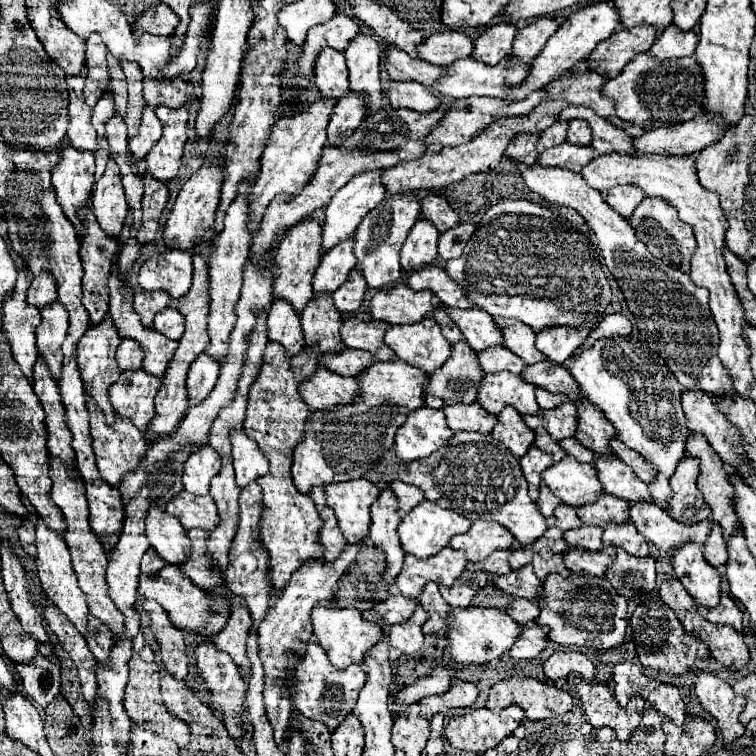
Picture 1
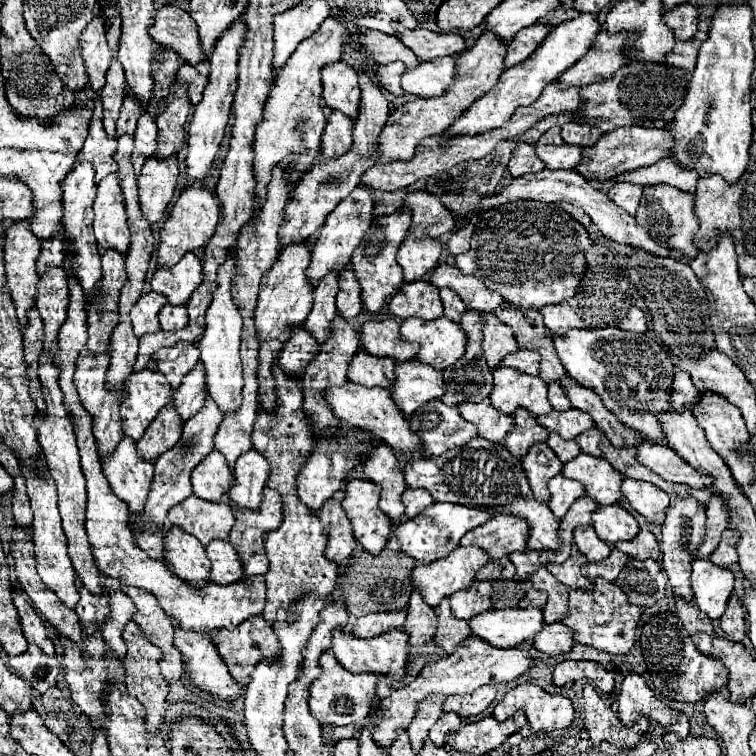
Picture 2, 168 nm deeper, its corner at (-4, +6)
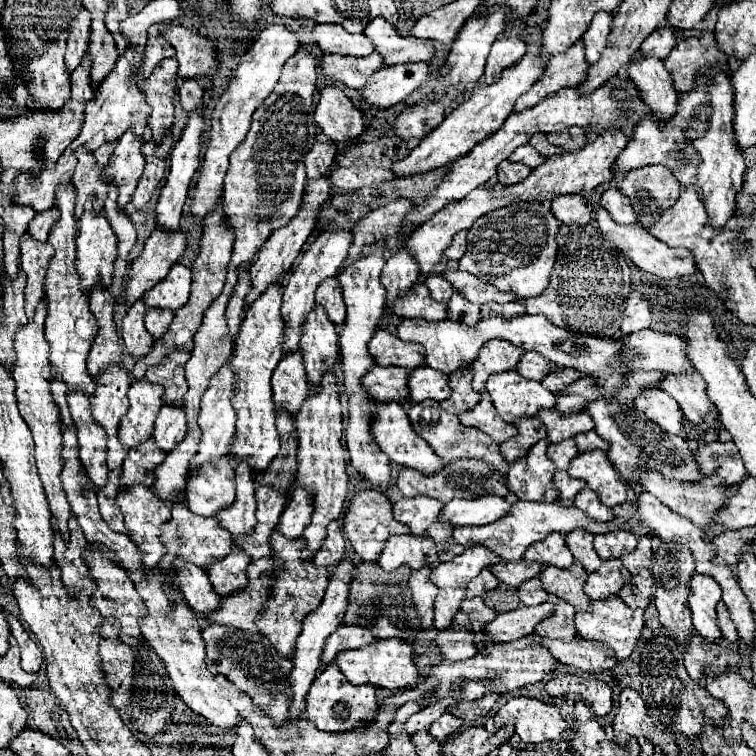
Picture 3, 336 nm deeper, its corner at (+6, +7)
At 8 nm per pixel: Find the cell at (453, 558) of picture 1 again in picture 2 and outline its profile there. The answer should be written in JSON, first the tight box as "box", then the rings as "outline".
{"box":[411,546,489,606],"outline":[[[457,546],[445,558],[439,558],[431,564],[417,564],[413,568],[413,574],[411,574],[411,584],[413,584],[415,590],[419,590],[423,600],[429,602],[429,606],[437,606],[443,596],[451,596],[453,592],[471,586],[471,582],[475,580],[477,570],[487,562],[489,562],[489,558],[487,558],[485,550],[475,548],[475,546],[465,546],[465,548]]]}

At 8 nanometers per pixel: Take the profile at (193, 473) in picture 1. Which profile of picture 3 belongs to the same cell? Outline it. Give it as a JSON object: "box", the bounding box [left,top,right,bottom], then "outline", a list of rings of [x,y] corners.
{"box":[185,457,235,517],"outline":[[[223,457],[217,465],[203,465],[197,475],[187,481],[185,505],[203,517],[215,517],[221,509],[235,501],[235,469],[231,459]]]}

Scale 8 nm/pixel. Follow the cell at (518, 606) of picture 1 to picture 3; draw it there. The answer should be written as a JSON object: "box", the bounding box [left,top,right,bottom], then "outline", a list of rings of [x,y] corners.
{"box":[519,577,549,605],"outline":[[[539,577],[527,579],[525,583],[519,585],[519,599],[523,605],[541,605],[545,603],[549,597],[549,593],[543,589]]]}

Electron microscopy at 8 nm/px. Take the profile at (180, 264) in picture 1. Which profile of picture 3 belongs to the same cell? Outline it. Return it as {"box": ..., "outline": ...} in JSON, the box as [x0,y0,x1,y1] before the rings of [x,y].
{"box":[143,265,191,311],"outline":[[[173,265],[169,275],[159,281],[149,293],[145,293],[143,303],[147,307],[159,307],[177,311],[189,301],[189,289],[191,289],[191,269],[185,265]]]}

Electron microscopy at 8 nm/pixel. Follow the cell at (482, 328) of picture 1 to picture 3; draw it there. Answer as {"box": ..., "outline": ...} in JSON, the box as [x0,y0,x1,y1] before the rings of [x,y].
{"box":[473,341,523,391],"outline":[[[489,341],[485,343],[485,349],[481,349],[477,361],[473,361],[473,389],[485,391],[485,381],[493,373],[513,371],[517,369],[523,349],[517,349],[515,345],[509,345],[507,341]]]}

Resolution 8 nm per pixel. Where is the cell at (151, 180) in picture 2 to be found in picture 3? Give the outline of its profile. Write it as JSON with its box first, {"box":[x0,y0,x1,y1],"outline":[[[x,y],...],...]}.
{"box":[131,131,173,207],"outline":[[[170,131],[166,134],[166,143],[159,147],[156,147],[153,141],[143,143],[141,152],[145,159],[145,167],[143,175],[141,175],[139,183],[137,183],[137,189],[133,193],[133,199],[131,199],[131,203],[135,207],[145,205],[151,199],[155,187],[161,183],[161,179],[166,174],[168,167],[168,156],[172,144],[173,135]]]}

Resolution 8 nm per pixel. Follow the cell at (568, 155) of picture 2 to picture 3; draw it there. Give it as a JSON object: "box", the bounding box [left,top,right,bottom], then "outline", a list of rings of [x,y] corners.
{"box":[509,145,545,165],"outline":[[[521,145],[517,147],[511,155],[509,155],[509,161],[515,161],[515,163],[525,163],[525,165],[541,165],[545,161],[545,157],[541,157],[531,145]]]}

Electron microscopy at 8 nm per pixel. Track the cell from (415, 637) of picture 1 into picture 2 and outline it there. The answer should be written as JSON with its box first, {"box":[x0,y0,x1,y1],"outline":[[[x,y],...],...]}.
{"box":[403,592,435,646],"outline":[[[413,592],[407,608],[407,620],[403,624],[403,630],[409,634],[409,646],[425,644],[435,636],[435,612],[433,608],[423,602],[421,594]]]}

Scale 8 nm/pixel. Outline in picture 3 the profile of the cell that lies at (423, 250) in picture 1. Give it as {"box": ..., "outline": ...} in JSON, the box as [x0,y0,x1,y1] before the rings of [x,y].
{"box":[381,249,419,311],"outline":[[[399,249],[393,253],[381,273],[381,285],[387,291],[387,311],[393,307],[393,303],[403,297],[419,279],[417,261],[409,255],[407,249]]]}

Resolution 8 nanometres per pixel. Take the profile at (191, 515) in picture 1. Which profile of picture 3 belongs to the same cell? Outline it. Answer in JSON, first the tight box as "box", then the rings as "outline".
{"box":[159,503,231,577],"outline":[[[183,503],[171,507],[171,521],[167,521],[163,525],[161,543],[165,547],[165,557],[161,559],[159,569],[163,573],[167,573],[169,577],[173,577],[173,573],[175,573],[175,557],[179,557],[187,563],[193,563],[201,569],[207,569],[211,563],[221,561],[231,553],[229,533],[225,533],[225,529],[221,529],[217,525],[217,519],[215,517],[197,517]]]}

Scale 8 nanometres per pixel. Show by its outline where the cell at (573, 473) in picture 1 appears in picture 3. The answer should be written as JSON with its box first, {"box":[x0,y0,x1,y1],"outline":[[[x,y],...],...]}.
{"box":[567,451,627,507],"outline":[[[605,451],[579,453],[567,471],[571,477],[583,479],[601,497],[603,505],[615,507],[625,503],[627,487]]]}

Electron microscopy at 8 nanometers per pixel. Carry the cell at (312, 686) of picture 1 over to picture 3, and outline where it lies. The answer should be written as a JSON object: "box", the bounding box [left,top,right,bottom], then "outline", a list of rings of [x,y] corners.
{"box":[307,663,377,733],"outline":[[[335,663],[327,665],[315,679],[315,683],[311,685],[307,697],[307,719],[311,723],[315,723],[317,729],[321,731],[329,731],[329,733],[343,733],[343,731],[353,731],[357,729],[357,725],[367,725],[369,721],[373,721],[377,717],[377,695],[375,695],[375,687],[371,685],[351,685],[345,675],[337,669]]]}

